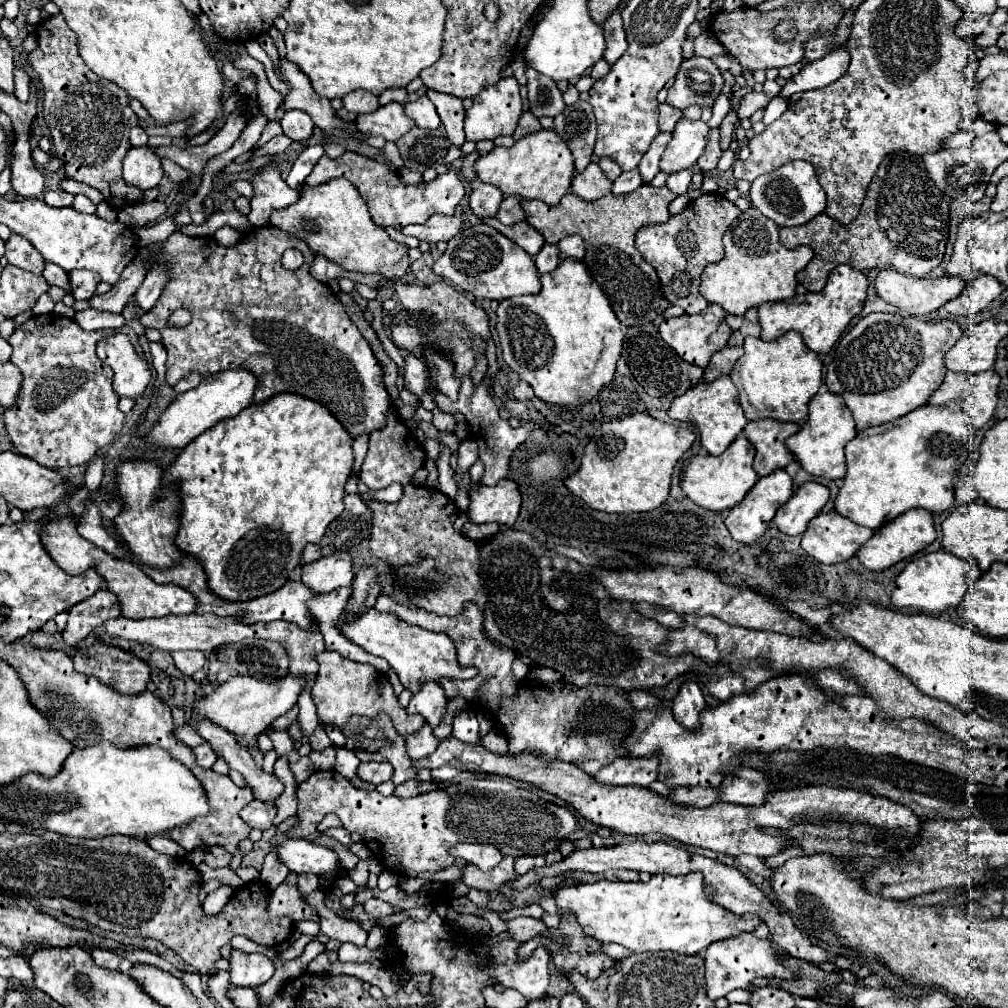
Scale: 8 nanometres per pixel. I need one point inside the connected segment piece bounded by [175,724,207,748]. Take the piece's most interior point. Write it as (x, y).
(188, 735)

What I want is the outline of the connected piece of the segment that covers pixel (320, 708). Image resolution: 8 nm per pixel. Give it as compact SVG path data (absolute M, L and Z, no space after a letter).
M325 650L317 655L319 671L313 686L313 702L317 706L317 716L325 722L331 722L335 726L343 726L351 716L377 716L379 712L385 712L401 736L409 736L411 732L419 730L423 726L423 716L409 716L405 708L399 706L397 696L389 688L383 674L379 674L369 664L359 664L353 660L347 660L339 656L338 652Z

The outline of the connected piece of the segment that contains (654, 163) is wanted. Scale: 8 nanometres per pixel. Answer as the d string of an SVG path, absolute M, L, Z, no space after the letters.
M661 132L649 146L649 150L643 154L641 162L639 162L639 172L641 172L641 178L643 178L643 184L649 184L653 180L653 176L659 172L659 160L661 160L661 154L665 152L665 146L667 142L671 140L671 134L667 132Z

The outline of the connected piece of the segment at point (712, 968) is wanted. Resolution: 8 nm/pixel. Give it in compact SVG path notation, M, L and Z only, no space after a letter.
M739 934L735 938L725 938L725 940L717 940L715 944L711 944L705 954L705 980L707 980L707 992L711 1000L717 1000L721 996L725 996L727 992L735 990L735 988L743 988L747 990L751 980L755 978L795 978L791 974L791 970L783 968L781 964L775 962L775 950L771 948L769 940L757 940L751 934Z

